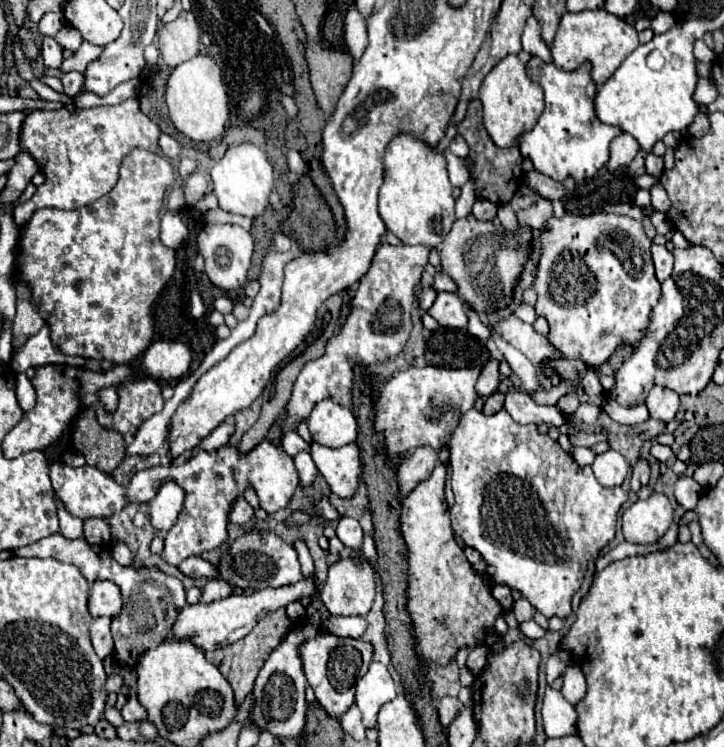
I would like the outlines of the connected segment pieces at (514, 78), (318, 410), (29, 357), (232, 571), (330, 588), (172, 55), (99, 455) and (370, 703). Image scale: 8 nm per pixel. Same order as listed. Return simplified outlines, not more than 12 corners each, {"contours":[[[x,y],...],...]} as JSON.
{"contours":[[[517,55],[483,79],[485,129],[513,145],[543,113],[543,89]],[[317,403],[307,425],[313,441],[341,447],[357,439],[353,411]],[[43,325],[19,349],[11,367],[71,365],[83,367],[83,357],[65,355],[51,341]],[[245,533],[221,557],[225,581],[255,591],[303,579],[297,551]],[[359,553],[329,569],[331,615],[367,615],[375,571]],[[193,13],[165,23],[159,51],[169,67],[199,53]],[[91,407],[76,420],[73,446],[103,473],[125,457],[123,435],[101,427]],[[371,663],[355,683],[365,727],[377,727],[383,703],[397,697],[383,663]]]}

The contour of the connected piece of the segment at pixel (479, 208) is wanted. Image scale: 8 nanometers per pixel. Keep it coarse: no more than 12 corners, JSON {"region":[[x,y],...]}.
{"region":[[477,199],[473,215],[483,221],[493,221],[497,205],[487,199]]}

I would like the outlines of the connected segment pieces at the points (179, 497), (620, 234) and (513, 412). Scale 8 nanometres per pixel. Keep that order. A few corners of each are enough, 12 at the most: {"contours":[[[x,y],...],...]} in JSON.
{"contours":[[[169,481],[149,505],[153,529],[169,531],[183,507],[183,489]],[[551,217],[537,315],[567,357],[637,345],[661,283],[643,223]],[[509,391],[505,411],[521,425],[565,421],[557,407],[541,407],[527,393]]]}

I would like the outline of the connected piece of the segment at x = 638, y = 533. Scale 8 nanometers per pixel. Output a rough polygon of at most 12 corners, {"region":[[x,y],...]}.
{"region":[[663,493],[623,513],[625,541],[655,543],[673,523]]}

